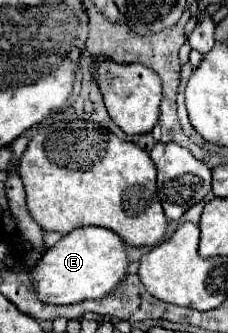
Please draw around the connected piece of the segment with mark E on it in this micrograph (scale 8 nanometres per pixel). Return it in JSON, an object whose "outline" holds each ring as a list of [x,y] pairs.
{"outline":[[[82,226],[62,236],[42,258],[32,266],[32,286],[40,302],[46,304],[76,304],[88,298],[110,294],[124,278],[128,266],[126,246],[118,234],[108,228]]]}

